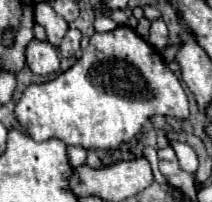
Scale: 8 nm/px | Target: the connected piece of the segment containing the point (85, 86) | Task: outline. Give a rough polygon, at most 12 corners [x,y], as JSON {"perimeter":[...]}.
{"perimeter":[[120,25],[90,37],[16,117],[32,139],[116,149],[188,119],[162,55]]}

